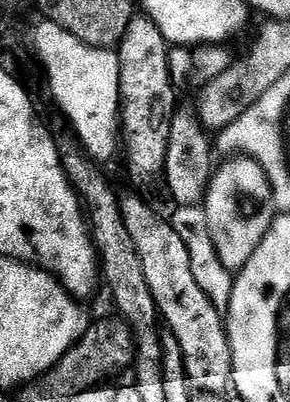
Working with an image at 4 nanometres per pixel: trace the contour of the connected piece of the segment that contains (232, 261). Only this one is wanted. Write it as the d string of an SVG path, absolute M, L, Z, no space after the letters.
M237 157L222 169L220 166L210 180L203 202L203 222L213 240L213 249L223 267L230 271L240 271L249 262L271 224L265 201L259 197L267 187L265 171L260 160L249 157Z

